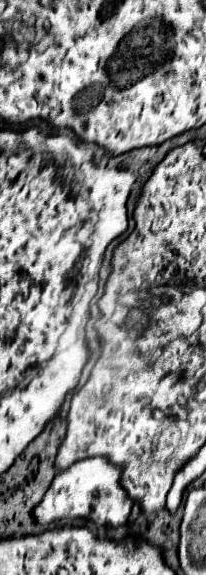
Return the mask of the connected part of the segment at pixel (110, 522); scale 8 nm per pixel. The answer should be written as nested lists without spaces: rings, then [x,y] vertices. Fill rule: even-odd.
[[[89,457],[81,459],[65,471],[59,471],[45,493],[43,501],[35,507],[35,523],[49,525],[59,519],[85,517],[87,521],[97,523],[97,527],[117,529],[127,523],[133,501],[127,497],[125,489],[119,485],[121,469],[109,463],[105,457]]]

